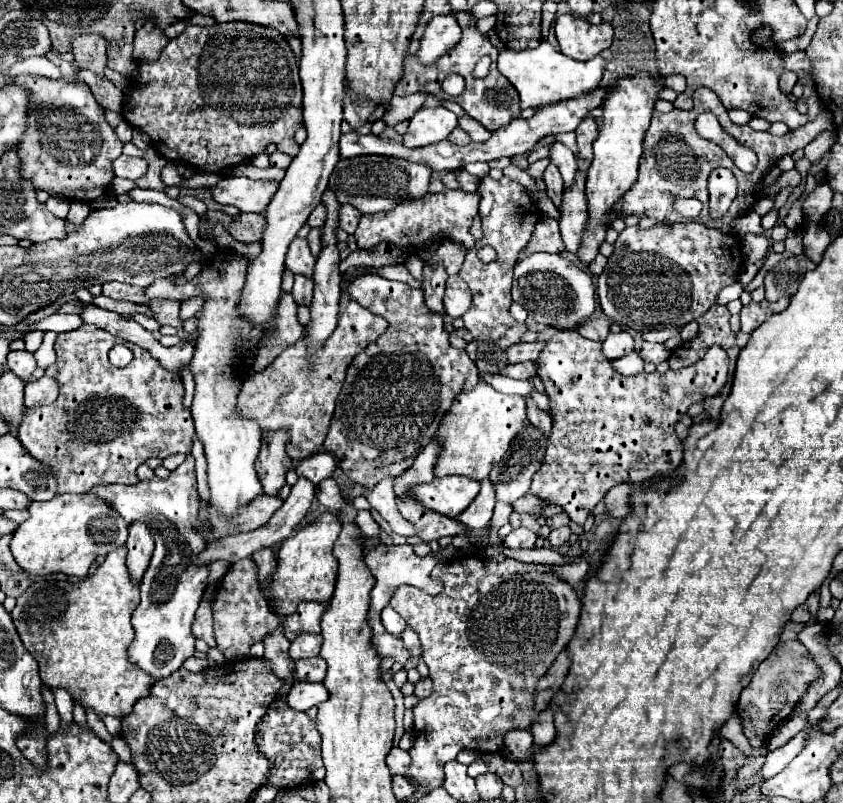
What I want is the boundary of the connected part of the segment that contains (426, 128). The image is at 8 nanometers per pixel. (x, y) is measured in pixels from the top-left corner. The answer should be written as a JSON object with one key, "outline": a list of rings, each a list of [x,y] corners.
{"outline":[[[427,107],[419,109],[403,135],[403,143],[409,149],[425,147],[449,137],[449,133],[457,127],[457,115],[447,111],[445,107]]]}

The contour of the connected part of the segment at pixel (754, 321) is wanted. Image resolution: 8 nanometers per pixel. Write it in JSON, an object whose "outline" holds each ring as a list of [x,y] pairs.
{"outline":[[[787,297],[781,299],[781,301],[775,301],[775,303],[769,303],[769,301],[755,303],[755,301],[751,301],[749,305],[743,305],[743,309],[741,309],[741,331],[751,335],[767,317],[785,311],[787,305],[789,305]]]}

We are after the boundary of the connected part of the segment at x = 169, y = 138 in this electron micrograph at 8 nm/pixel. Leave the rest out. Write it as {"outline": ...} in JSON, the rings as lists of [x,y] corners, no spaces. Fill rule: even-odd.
{"outline":[[[231,21],[231,23],[217,23],[213,27],[195,27],[195,25],[187,25],[185,31],[181,35],[177,35],[175,39],[171,39],[163,51],[159,53],[159,59],[149,63],[143,61],[139,63],[139,73],[137,77],[131,81],[131,89],[125,93],[123,99],[123,111],[121,115],[125,117],[125,121],[133,127],[139,127],[141,131],[145,131],[151,137],[151,145],[153,149],[157,149],[157,153],[161,153],[165,159],[175,161],[175,163],[187,163],[191,167],[195,167],[199,173],[225,173],[231,171],[235,165],[253,159],[255,155],[259,155],[261,151],[265,151],[265,147],[269,143],[275,143],[277,149],[281,153],[287,153],[289,157],[295,157],[299,153],[299,145],[295,143],[293,135],[295,131],[301,127],[303,123],[303,109],[301,109],[301,81],[299,81],[299,67],[297,67],[297,59],[287,43],[287,39],[271,27],[261,27],[261,25],[253,25],[253,23],[245,23],[245,21]]]}

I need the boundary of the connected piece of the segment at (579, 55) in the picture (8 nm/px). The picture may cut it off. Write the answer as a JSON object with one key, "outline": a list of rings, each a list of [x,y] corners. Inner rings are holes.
{"outline":[[[565,13],[555,23],[555,35],[563,55],[577,61],[589,61],[605,51],[613,41],[613,25],[591,25],[585,17]]]}

